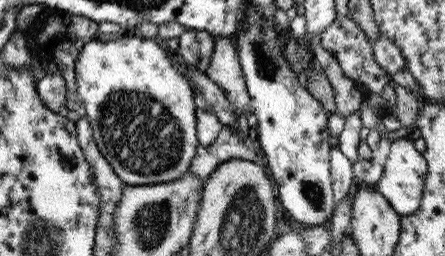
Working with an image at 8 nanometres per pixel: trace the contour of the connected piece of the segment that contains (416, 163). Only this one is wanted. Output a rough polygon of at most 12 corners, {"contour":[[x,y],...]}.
{"contour":[[406,137],[390,143],[374,188],[399,215],[420,204],[426,161]]}

